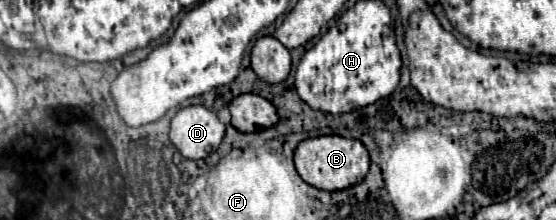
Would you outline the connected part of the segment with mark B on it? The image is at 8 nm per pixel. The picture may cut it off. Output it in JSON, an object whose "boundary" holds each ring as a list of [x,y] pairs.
{"boundary":[[[338,135],[328,137],[316,137],[316,139],[304,139],[298,143],[294,151],[294,165],[298,175],[312,187],[322,191],[342,191],[356,183],[360,183],[370,165],[370,157],[366,147],[356,139],[344,139]]]}

